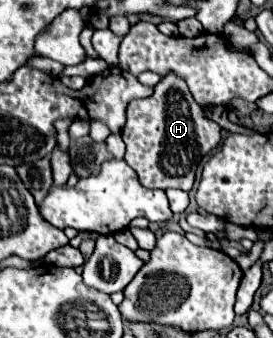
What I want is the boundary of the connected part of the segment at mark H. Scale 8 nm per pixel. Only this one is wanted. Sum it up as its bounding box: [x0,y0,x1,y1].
[122,73,220,191]

